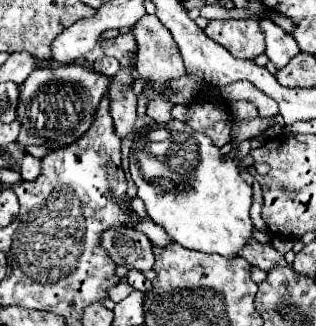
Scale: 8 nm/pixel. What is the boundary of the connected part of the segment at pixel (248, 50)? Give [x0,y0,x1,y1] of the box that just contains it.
[205,19,265,59]

